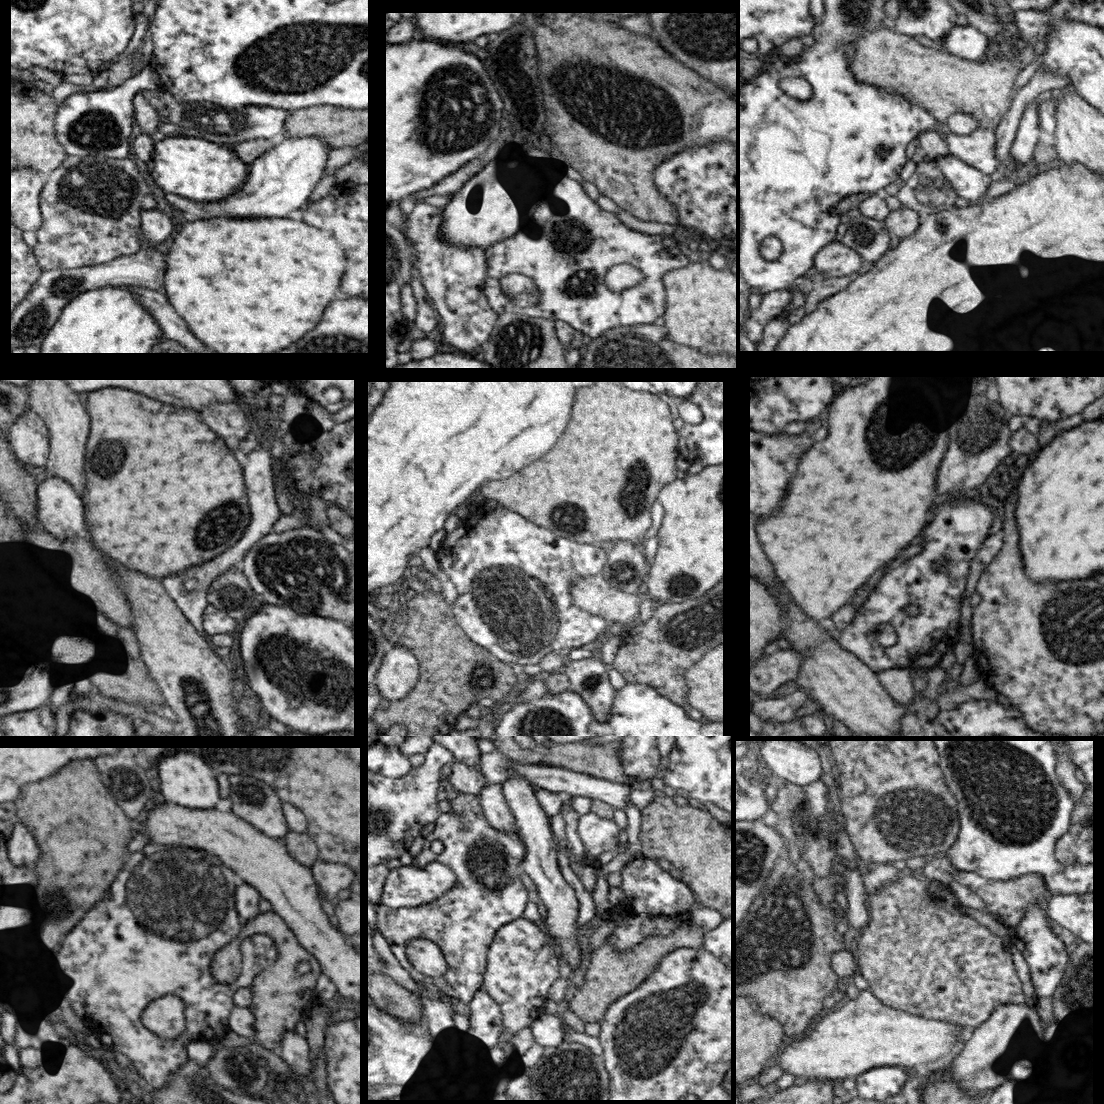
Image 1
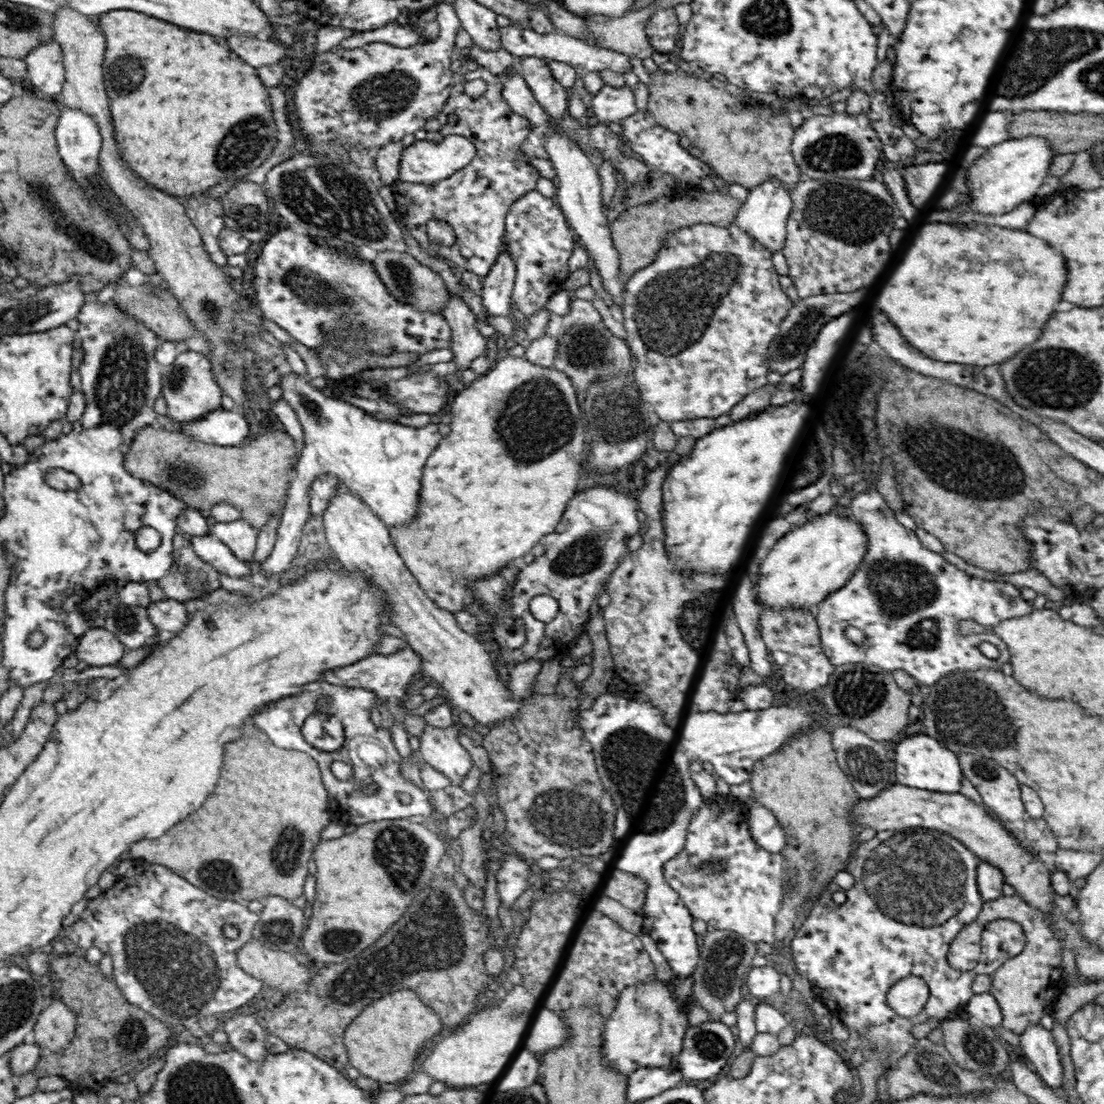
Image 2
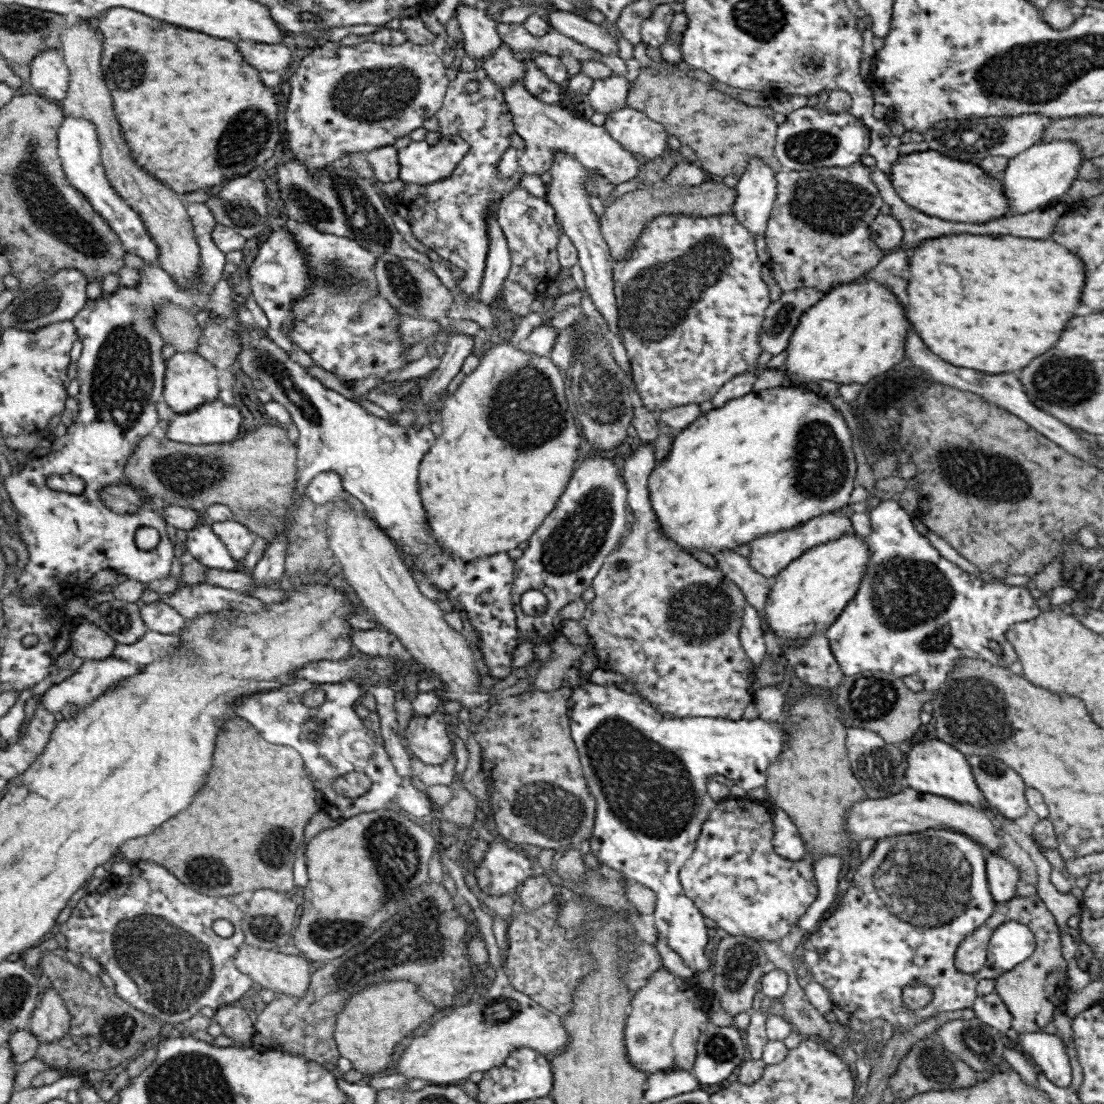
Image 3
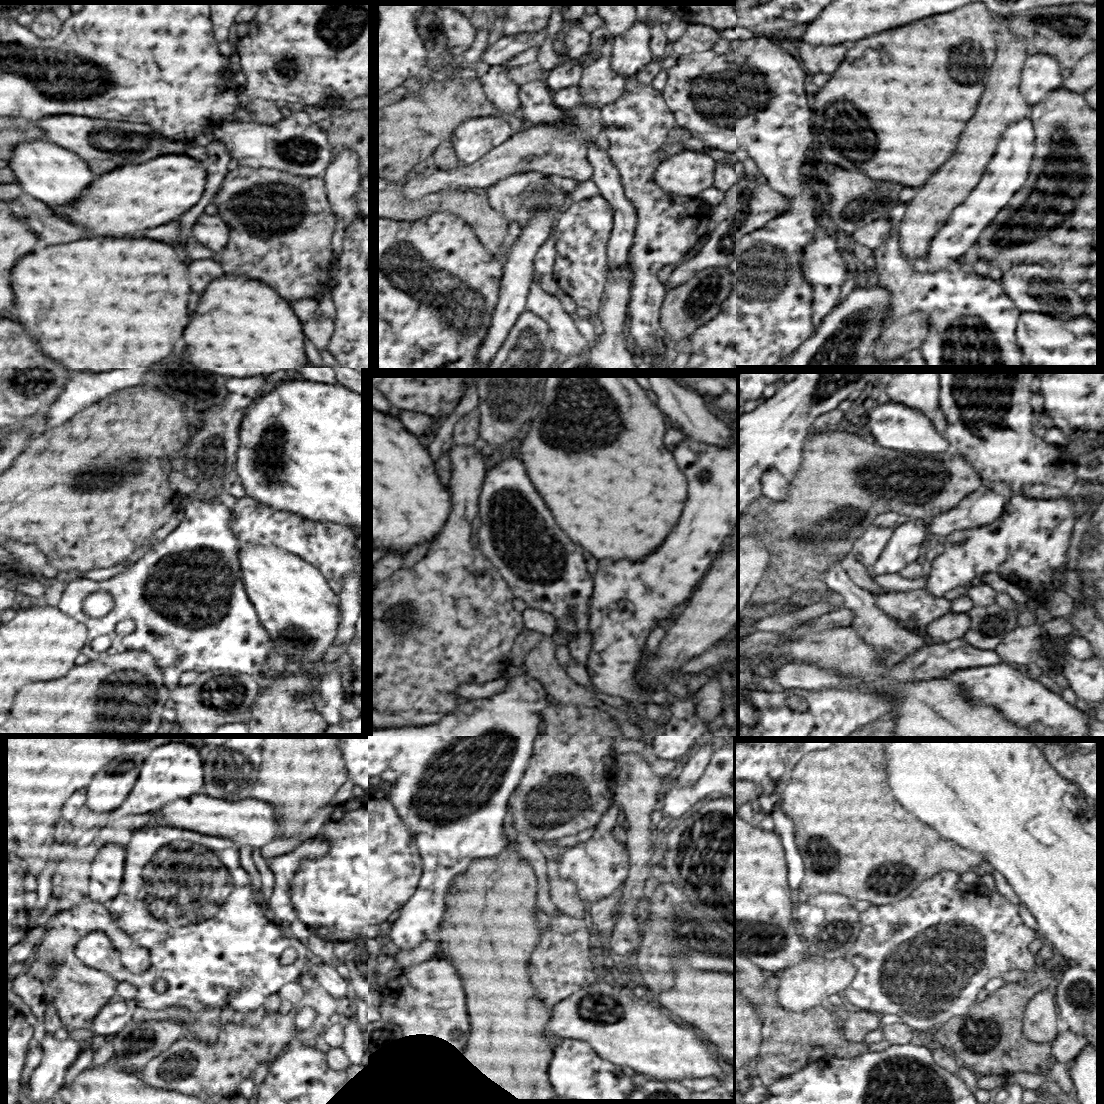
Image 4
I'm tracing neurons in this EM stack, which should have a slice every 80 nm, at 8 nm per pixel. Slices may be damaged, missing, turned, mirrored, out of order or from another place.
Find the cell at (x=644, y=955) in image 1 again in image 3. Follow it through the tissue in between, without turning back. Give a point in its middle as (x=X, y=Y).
(x=621, y=224)

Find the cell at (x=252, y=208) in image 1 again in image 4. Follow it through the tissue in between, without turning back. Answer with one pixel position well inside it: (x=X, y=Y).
(x=43, y=170)

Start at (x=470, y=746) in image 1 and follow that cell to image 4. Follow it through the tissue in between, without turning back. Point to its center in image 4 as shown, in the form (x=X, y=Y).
(x=632, y=51)

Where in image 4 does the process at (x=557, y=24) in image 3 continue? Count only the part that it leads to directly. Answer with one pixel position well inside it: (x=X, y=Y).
(x=507, y=48)

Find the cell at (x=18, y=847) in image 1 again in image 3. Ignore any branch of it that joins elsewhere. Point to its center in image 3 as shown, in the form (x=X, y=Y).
(x=788, y=844)

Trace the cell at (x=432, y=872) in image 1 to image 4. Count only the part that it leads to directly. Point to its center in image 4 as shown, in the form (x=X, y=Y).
(x=688, y=174)

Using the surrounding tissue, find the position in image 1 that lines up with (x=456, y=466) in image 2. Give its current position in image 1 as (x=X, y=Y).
(x=830, y=472)

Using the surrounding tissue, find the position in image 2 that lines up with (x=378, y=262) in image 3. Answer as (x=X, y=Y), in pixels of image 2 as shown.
(x=383, y=265)

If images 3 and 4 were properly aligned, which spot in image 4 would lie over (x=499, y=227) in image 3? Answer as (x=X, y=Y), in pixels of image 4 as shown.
(x=615, y=233)

